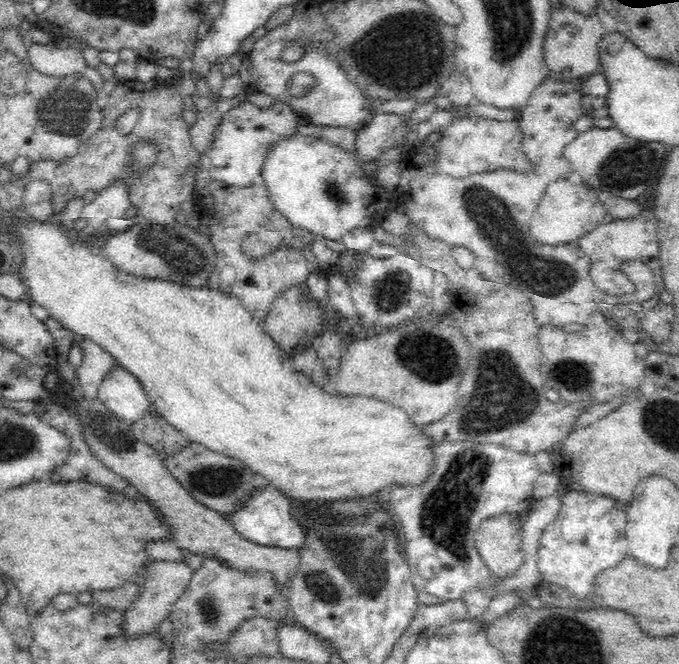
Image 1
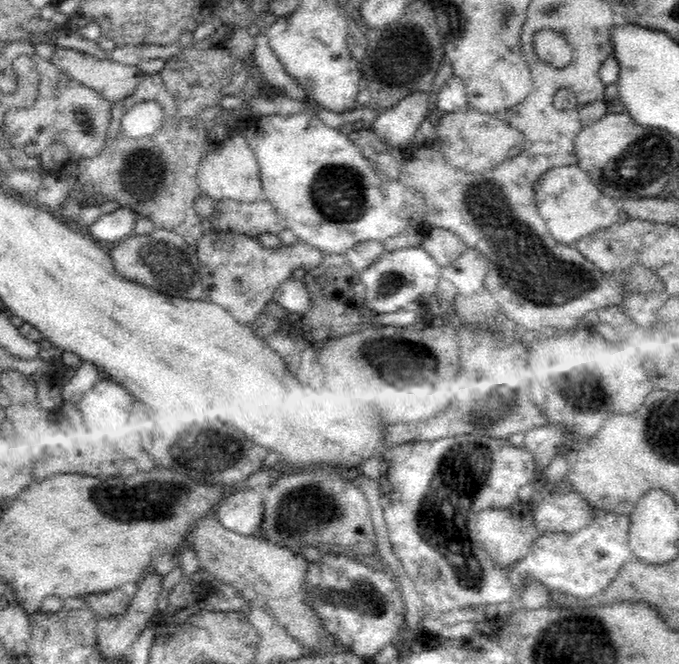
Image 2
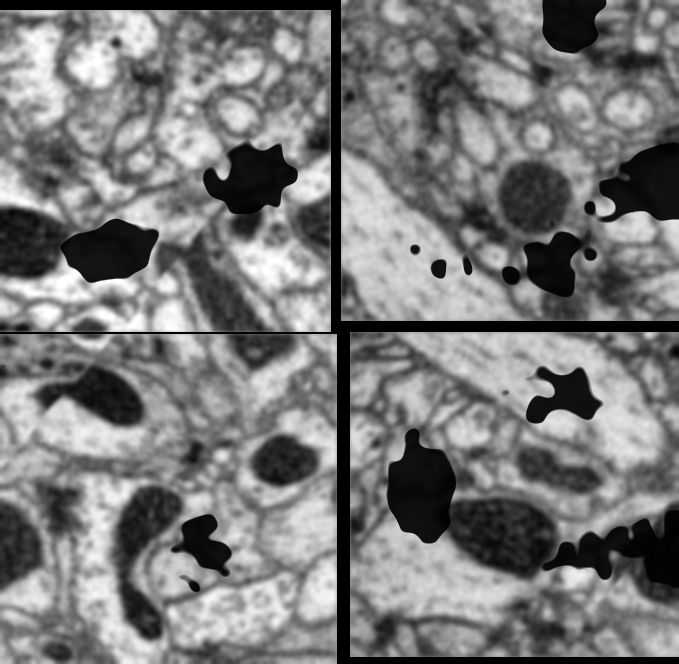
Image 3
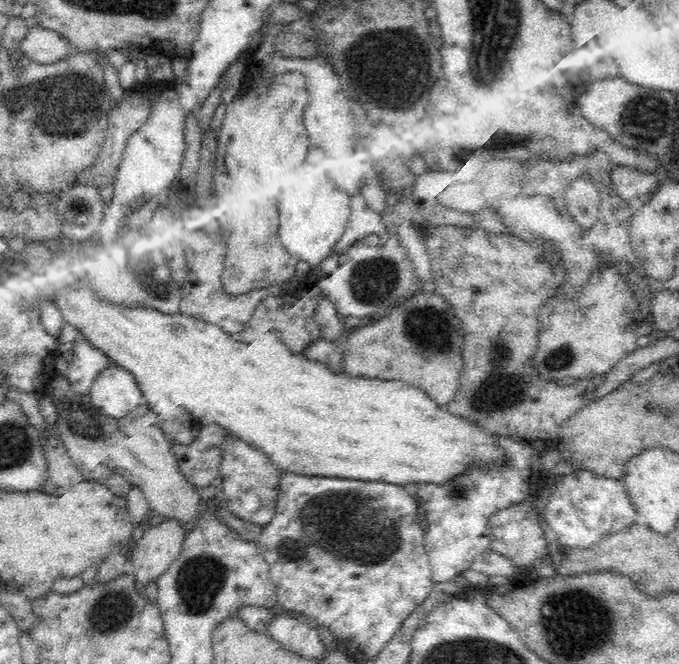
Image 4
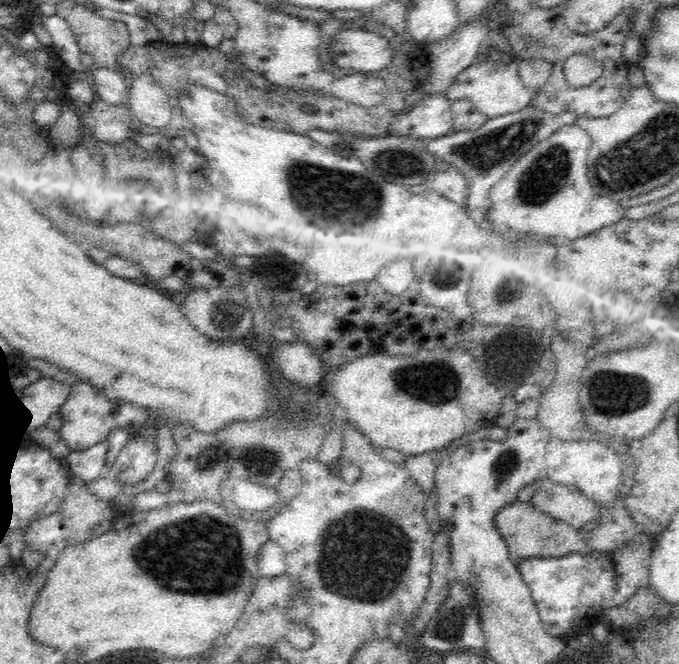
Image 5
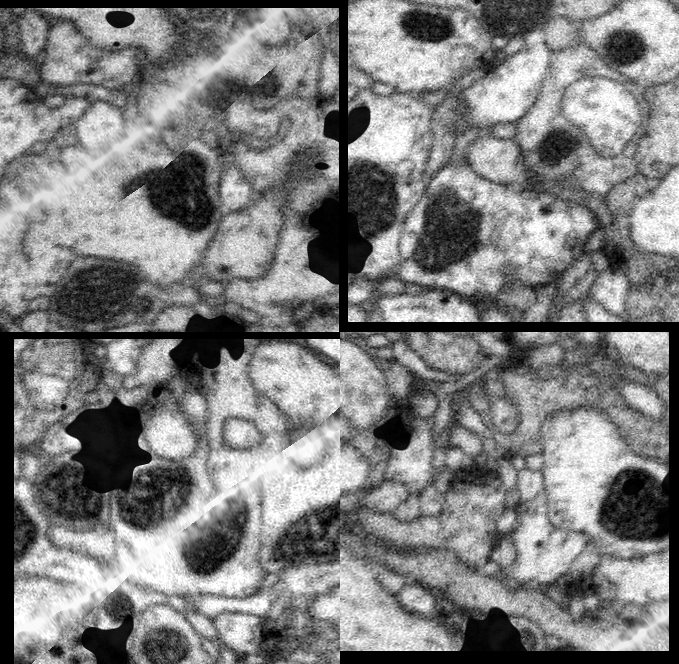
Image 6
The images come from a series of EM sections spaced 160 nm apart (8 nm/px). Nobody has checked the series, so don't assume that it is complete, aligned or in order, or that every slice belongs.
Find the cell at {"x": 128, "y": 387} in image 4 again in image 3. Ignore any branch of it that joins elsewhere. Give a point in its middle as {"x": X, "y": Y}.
{"x": 472, "y": 429}

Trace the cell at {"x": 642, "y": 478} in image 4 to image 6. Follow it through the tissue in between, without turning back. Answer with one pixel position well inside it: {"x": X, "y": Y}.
{"x": 674, "y": 217}

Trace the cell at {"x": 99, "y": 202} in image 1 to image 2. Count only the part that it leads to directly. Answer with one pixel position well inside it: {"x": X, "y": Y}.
{"x": 113, "y": 227}

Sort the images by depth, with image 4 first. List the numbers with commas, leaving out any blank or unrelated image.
4, 1, 2, 3, 5, 6

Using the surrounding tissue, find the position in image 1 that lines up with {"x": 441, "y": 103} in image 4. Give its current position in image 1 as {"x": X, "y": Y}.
{"x": 456, "y": 91}

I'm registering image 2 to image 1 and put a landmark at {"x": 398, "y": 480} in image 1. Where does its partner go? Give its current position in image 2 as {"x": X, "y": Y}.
{"x": 391, "y": 474}

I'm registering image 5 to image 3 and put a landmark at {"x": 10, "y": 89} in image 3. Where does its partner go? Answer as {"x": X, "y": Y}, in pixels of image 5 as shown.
{"x": 262, "y": 74}

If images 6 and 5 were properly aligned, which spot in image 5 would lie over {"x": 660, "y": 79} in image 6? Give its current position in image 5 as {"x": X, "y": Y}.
{"x": 659, "y": 427}

